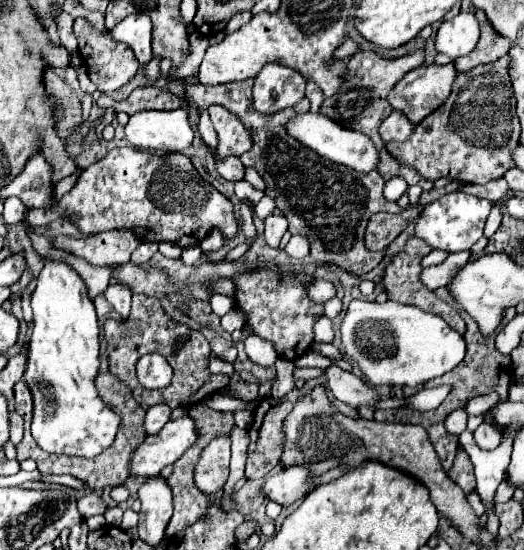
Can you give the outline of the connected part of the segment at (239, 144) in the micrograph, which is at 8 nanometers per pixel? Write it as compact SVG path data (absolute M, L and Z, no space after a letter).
M209 106L209 118L219 140L217 148L213 150L217 160L225 160L227 156L241 156L243 152L251 150L251 136L249 132L245 132L245 126L235 114L225 110L223 106Z

